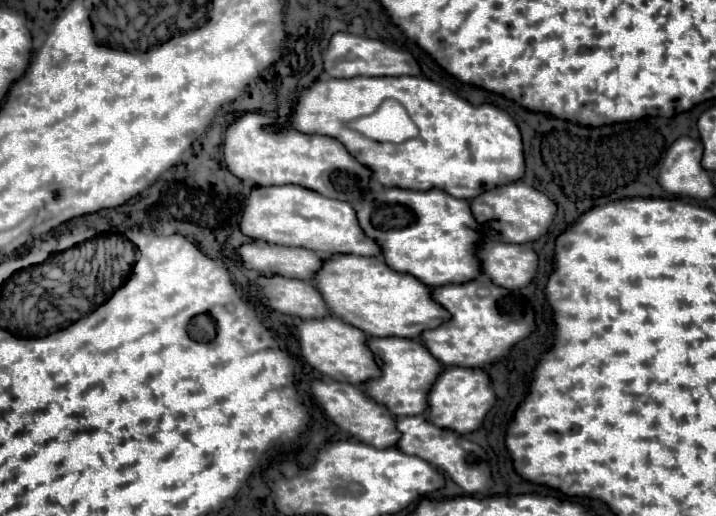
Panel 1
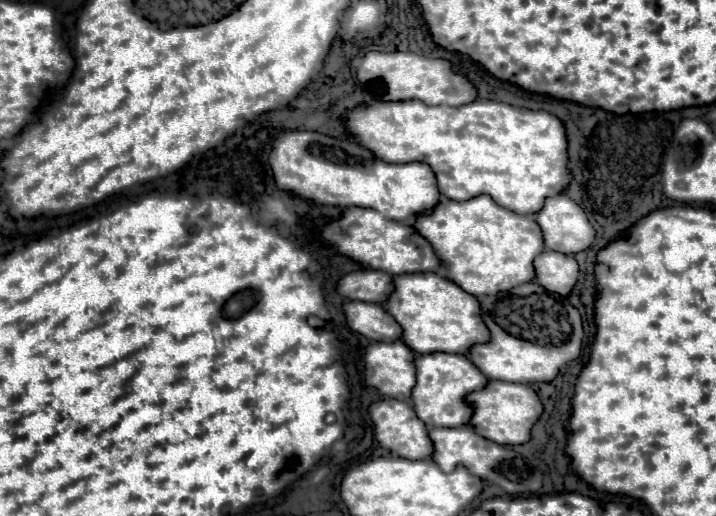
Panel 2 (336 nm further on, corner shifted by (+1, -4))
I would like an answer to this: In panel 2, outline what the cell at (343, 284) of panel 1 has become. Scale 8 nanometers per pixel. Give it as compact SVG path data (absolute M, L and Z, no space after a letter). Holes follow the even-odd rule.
M414 272L394 276L394 284L396 288L392 290L392 296L388 296L382 306L400 324L402 342L412 352L466 354L472 344L486 342L490 338L488 328L482 322L478 300L448 278L436 272Z

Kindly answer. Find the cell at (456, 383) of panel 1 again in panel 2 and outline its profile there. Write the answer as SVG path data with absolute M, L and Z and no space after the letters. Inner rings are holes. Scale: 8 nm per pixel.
M488 380L484 388L470 392L464 400L474 408L472 418L468 422L470 428L474 432L480 432L480 436L484 436L486 440L492 440L502 446L514 446L514 444L528 442L530 428L542 414L542 404L536 392L528 384Z

